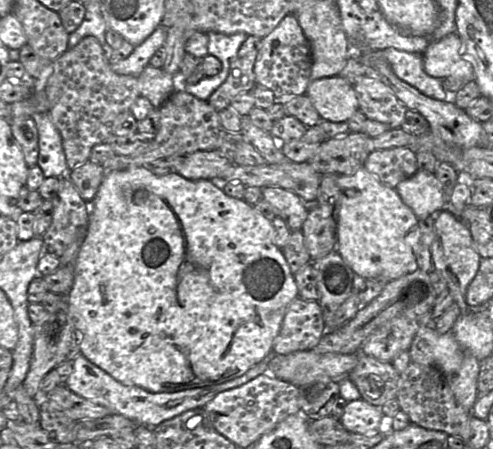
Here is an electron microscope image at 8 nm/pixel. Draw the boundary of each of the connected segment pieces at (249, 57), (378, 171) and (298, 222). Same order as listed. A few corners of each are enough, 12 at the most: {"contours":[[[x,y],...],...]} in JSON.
{"contours":[[[248,36],[207,102],[217,111],[256,85],[262,38]],[[410,147],[373,150],[363,166],[390,188],[418,171]],[[280,187],[262,198],[291,231],[301,230],[309,206]]]}

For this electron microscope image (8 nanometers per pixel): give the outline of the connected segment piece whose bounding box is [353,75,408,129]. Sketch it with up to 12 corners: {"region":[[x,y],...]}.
{"region":[[379,78],[353,85],[367,119],[397,129],[408,110]]}

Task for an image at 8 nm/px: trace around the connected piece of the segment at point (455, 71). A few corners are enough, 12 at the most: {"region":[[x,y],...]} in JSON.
{"region":[[457,33],[431,42],[423,67],[435,78],[474,80]]}

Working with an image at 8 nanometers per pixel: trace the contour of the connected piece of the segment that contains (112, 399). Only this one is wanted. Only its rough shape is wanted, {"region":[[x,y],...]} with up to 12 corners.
{"region":[[81,353],[68,389],[154,428],[217,394],[267,373],[260,361],[241,376],[179,391],[116,380]]}

